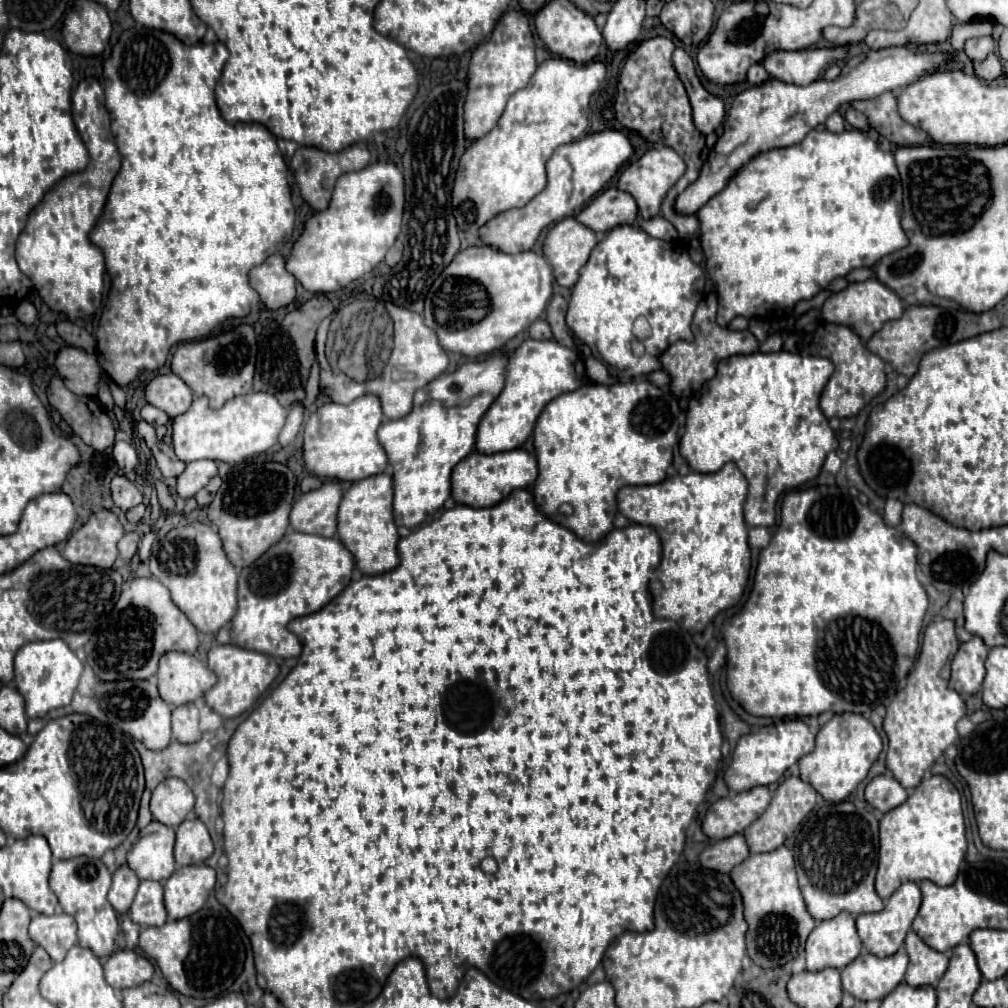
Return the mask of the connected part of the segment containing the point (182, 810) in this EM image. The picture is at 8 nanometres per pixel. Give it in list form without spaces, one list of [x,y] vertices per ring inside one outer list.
[[[181,778],[163,780],[151,796],[151,814],[165,826],[177,828],[193,810],[195,796]]]

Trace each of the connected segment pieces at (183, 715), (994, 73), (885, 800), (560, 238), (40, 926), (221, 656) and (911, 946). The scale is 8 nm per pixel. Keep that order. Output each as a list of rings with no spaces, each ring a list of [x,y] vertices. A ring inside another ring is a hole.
[[[183,704],[177,706],[171,712],[171,728],[173,728],[173,736],[183,742],[197,742],[201,738],[199,732],[199,710],[195,704]]]
[[[991,52],[983,62],[975,64],[975,76],[985,80],[985,82],[997,80],[1001,76],[1001,72],[1003,72],[1003,66],[1001,66],[1001,62],[999,62],[995,52]]]
[[[889,774],[875,776],[865,788],[865,800],[879,812],[889,812],[907,800],[905,788]]]
[[[563,218],[547,232],[543,256],[551,264],[559,286],[573,288],[579,278],[579,268],[587,264],[597,242],[597,234],[575,218]]]
[[[65,912],[51,916],[35,914],[29,924],[29,936],[37,946],[45,948],[53,962],[59,962],[77,942],[77,924],[75,918]]]
[[[213,644],[209,650],[209,668],[217,674],[217,684],[205,692],[205,704],[223,718],[235,718],[247,712],[279,674],[275,658],[235,644]]]
[[[913,930],[905,938],[905,950],[909,954],[905,982],[909,986],[935,986],[947,970],[947,954],[929,948]]]

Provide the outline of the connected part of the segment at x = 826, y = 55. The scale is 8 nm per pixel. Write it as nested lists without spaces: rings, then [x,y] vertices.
[[[847,46],[807,48],[799,52],[773,52],[761,64],[777,80],[807,86],[819,80],[831,62],[843,60],[847,52]]]

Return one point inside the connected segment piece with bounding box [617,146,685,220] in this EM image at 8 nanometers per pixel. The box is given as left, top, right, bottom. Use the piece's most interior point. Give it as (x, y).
(648, 179)

